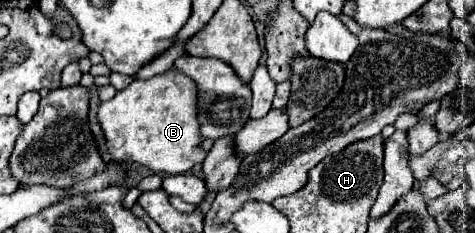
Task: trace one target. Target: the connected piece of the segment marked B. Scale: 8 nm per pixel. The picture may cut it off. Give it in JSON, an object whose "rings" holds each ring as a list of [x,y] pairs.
{"rings":[[[175,68],[167,70],[161,76],[153,76],[151,80],[135,78],[125,90],[117,92],[113,100],[101,102],[99,106],[99,124],[107,138],[107,150],[113,160],[119,162],[137,162],[147,166],[153,172],[161,174],[185,174],[193,168],[193,164],[203,162],[207,152],[201,148],[201,142],[205,140],[201,136],[201,126],[197,124],[197,84]]]}

